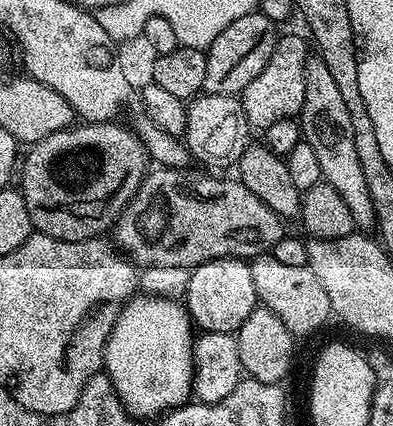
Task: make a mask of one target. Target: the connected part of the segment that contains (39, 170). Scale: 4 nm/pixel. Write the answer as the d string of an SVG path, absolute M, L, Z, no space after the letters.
M79 122L69 128L49 134L44 140L36 140L30 145L27 157L22 157L23 185L21 191L25 206L29 210L31 227L38 235L52 236L58 240L77 242L92 240L100 232L99 219L111 200L111 195L123 184L123 179L131 172L131 163L144 151L143 141L134 131L115 122Z

